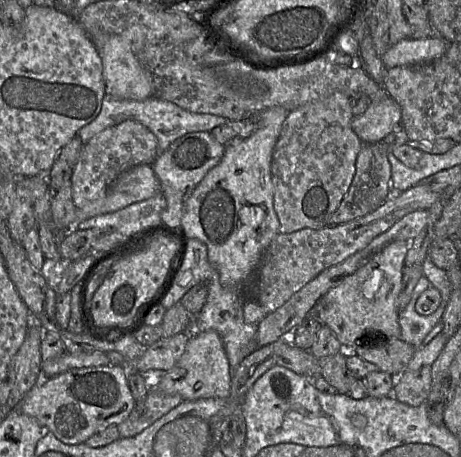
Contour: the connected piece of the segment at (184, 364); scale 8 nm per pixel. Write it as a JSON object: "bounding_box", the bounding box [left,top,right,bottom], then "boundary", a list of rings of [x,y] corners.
{"bounding_box":[147,330,232,400],"boundary":[[[213,330],[192,334],[184,353],[171,369],[147,376],[151,379],[151,390],[179,395],[182,400],[227,399],[230,395],[232,375],[229,360],[220,335]]]}

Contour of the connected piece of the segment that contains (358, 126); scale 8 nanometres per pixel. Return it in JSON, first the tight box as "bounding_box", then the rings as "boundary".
{"bounding_box":[351,95,402,144],"boundary":[[[389,95],[370,102],[368,109],[360,116],[353,117],[351,128],[363,144],[372,144],[382,141],[401,123],[402,110],[400,105]]]}

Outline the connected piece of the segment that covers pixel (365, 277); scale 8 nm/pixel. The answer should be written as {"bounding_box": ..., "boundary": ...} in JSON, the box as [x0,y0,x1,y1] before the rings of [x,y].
{"bounding_box":[309,240,409,352],"boundary":[[[396,240],[385,246],[355,273],[330,289],[309,313],[316,314],[321,323],[335,333],[345,352],[355,352],[357,338],[364,338],[370,333],[373,335],[372,338],[385,334],[400,339],[397,298],[402,288],[404,263],[409,245],[409,241]]]}

